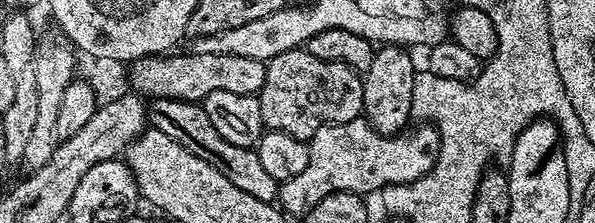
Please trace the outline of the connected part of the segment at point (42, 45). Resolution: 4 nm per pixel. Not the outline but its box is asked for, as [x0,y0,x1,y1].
[20,33,76,173]

